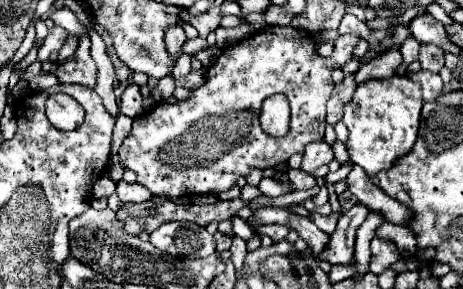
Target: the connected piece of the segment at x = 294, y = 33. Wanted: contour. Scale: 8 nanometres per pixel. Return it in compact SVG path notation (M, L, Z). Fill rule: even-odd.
M266 26L250 38L244 38L220 52L216 62L206 72L206 82L194 90L190 100L168 104L158 102L142 116L134 118L132 132L124 140L118 150L120 162L124 168L136 172L138 184L146 186L152 196L170 196L180 198L188 194L220 194L230 190L240 176L248 176L252 170L266 170L276 166L278 162L286 162L292 154L302 154L304 146L312 140L324 138L324 122L326 122L326 102L334 88L332 70L340 68L352 58L352 50L358 42L358 36L344 34L334 46L334 54L330 58L322 58L316 54L314 38L310 34L300 34L298 28L292 26ZM284 92L290 102L294 102L294 120L290 132L284 138L264 136L260 140L260 106L262 102L276 94Z

